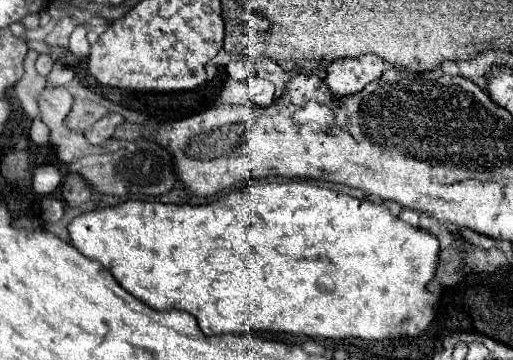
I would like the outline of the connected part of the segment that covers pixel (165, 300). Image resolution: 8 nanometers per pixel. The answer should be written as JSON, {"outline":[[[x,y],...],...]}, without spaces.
{"outline":[[[255,183],[247,193],[229,193],[215,203],[205,205],[169,205],[159,201],[125,201],[113,207],[95,209],[89,213],[83,213],[75,217],[69,223],[69,237],[71,245],[81,251],[91,261],[99,261],[113,277],[115,281],[131,293],[135,299],[143,301],[145,305],[151,305],[157,311],[185,311],[191,313],[203,331],[203,335],[225,335],[226,333],[247,334],[250,332],[270,331],[271,333],[293,333],[293,335],[307,335],[307,337],[325,337],[325,339],[347,339],[347,337],[359,337],[367,341],[381,341],[387,337],[399,337],[399,335],[421,335],[435,315],[435,303],[437,297],[427,293],[425,285],[435,275],[437,265],[437,253],[439,253],[439,241],[435,235],[427,231],[413,229],[411,225],[403,223],[401,219],[395,219],[385,205],[375,205],[365,199],[353,199],[349,195],[337,193],[333,189],[317,187],[311,183],[269,183],[261,185]]]}

